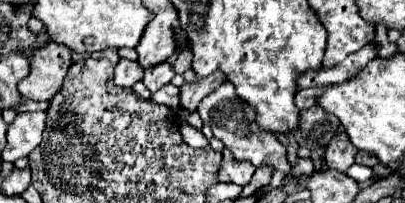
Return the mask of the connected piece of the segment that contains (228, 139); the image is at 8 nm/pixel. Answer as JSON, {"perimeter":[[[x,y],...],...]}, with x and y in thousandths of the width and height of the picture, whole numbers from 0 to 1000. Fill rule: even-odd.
{"perimeter":[[[556,399],[551,419],[541,419],[541,438],[531,438],[521,468],[511,468],[486,557],[496,567],[501,606],[521,606],[526,616],[526,655],[541,695],[551,695],[551,714],[580,764],[585,793],[620,793],[630,823],[640,813],[669,813],[684,842],[709,852],[714,842],[714,803],[704,773],[704,724],[684,695],[679,665],[644,645],[640,616],[630,606],[630,547],[595,488],[580,468],[580,429],[570,419],[570,399]],[[526,567],[541,567],[541,616],[526,606]]]}

